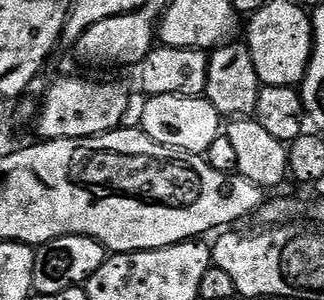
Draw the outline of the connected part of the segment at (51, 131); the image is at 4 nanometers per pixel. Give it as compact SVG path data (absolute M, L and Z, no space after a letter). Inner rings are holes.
M59 77L47 89L43 106L37 109L35 129L44 141L85 139L112 133L122 126L132 90L119 81L94 81L91 77ZM39 113L39 118L38 117Z

